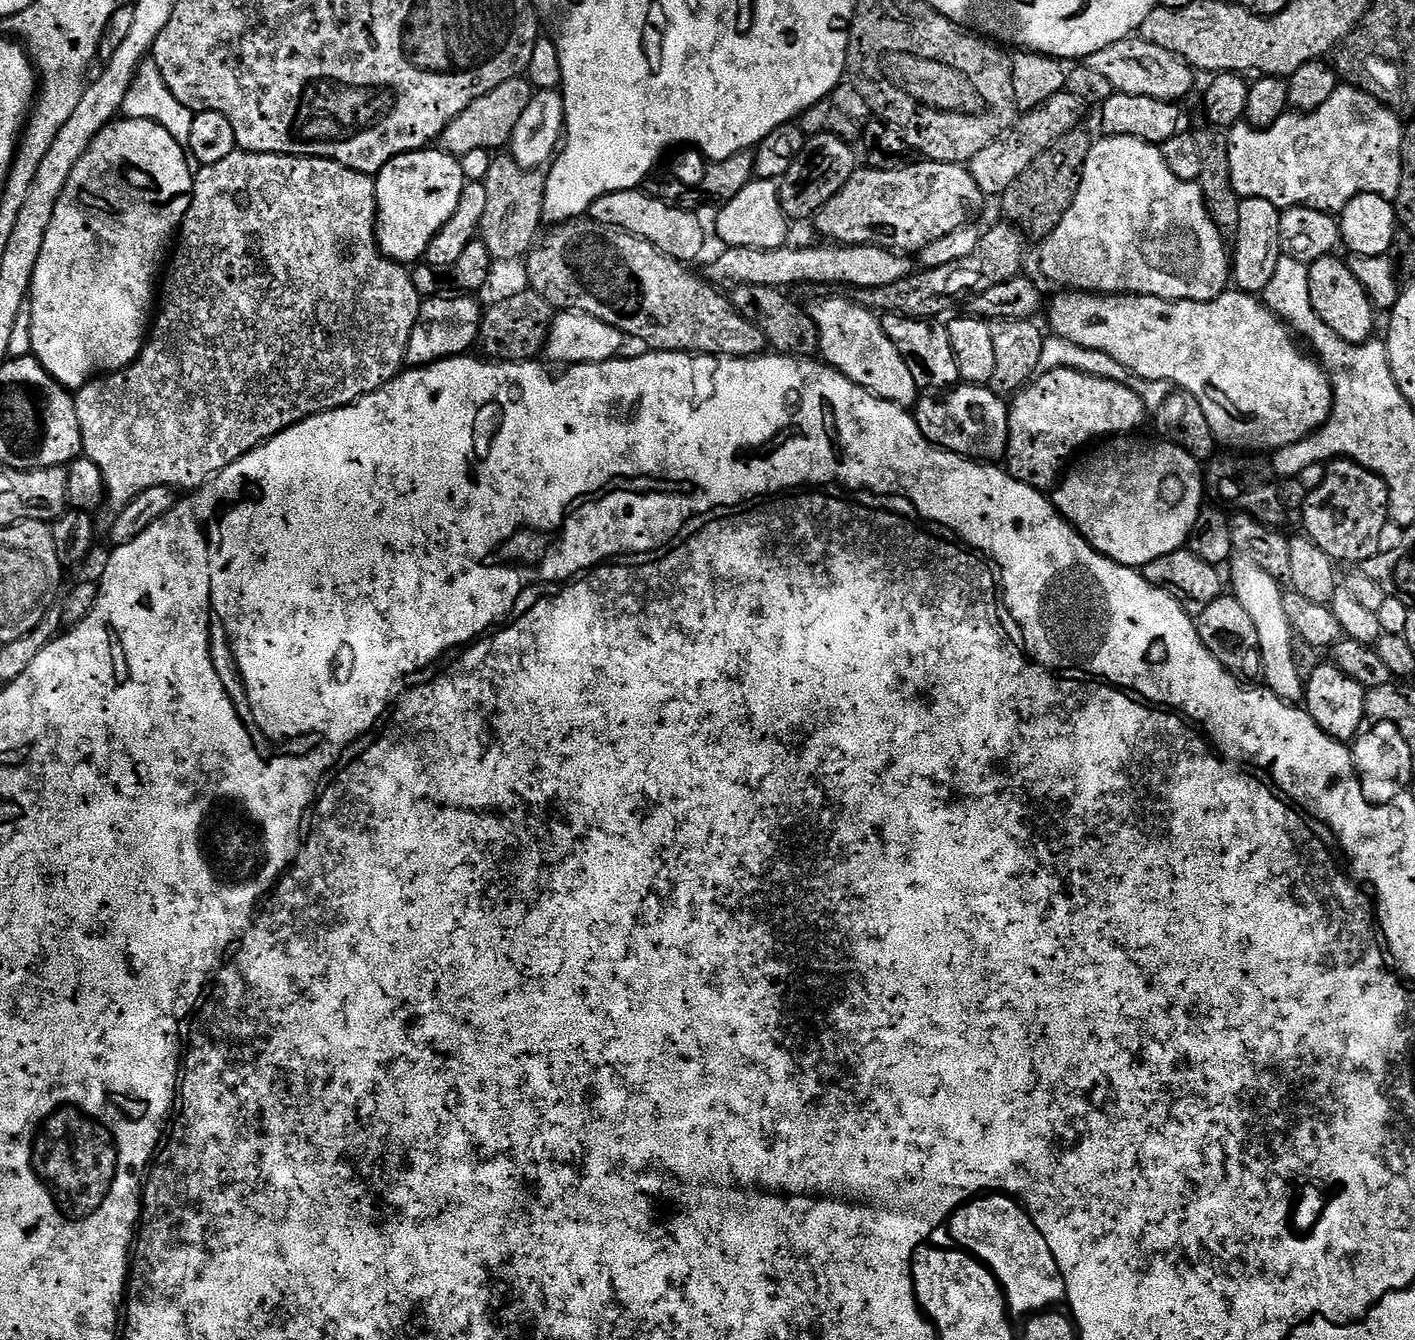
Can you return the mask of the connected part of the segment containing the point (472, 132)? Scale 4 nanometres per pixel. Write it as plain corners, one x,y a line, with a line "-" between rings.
517,78
510,82
502,82
502,86
494,86
490,94
470,102
458,118
446,126
446,130
440,135
439,147
450,155
461,158
466,154
473,153
474,150
484,150
491,153
494,148
500,148
511,141
514,134
514,126
518,126
518,118
522,118
522,113
526,106
530,106
534,95
534,89
527,79

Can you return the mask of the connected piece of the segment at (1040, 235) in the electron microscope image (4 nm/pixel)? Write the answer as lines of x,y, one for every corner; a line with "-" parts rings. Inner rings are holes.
1083,127
1075,128
1070,134
1062,134
1050,150
1038,154
1034,162
999,197
998,204
1004,207
1003,219
1023,232
1029,241
1042,242
1062,222
1066,210
1076,197
1080,175
1086,166
1086,158
1094,143
1093,137
1084,133

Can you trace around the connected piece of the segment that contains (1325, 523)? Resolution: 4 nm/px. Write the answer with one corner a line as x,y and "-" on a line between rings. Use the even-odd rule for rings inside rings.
1333,460
1325,471
1323,482
1309,491
1302,509
1303,516
1303,531
1330,554
1332,561
1352,564
1348,566
1363,565
1380,551
1378,538
1382,526
1390,523
1388,487
1380,476
1352,460

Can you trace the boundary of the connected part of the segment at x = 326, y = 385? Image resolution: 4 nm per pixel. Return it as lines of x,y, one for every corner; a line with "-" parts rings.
237,150
231,152
226,158
222,158
222,162
203,165
195,173
190,195
192,198
190,210
184,216
184,222
178,229
178,239
175,241
170,263
162,276
162,287
158,292
158,311
155,313
154,323
150,328
150,339
145,343
140,356
129,368
124,368
120,372
109,372
103,376
97,376
96,379
79,389
74,396
76,409
78,410
78,426
82,434
82,452
87,460
94,462
94,466
98,466
98,470
104,479
106,504
107,507
112,507
112,510
125,508
134,498
138,498
138,494
142,494
142,490
150,490
154,486
166,486
173,490
202,488
217,472
221,472
223,468
230,466
238,458
246,455
247,452
253,452
259,444
274,439
276,435
285,432
290,426
294,426
311,416
329,412
335,408
344,408
347,404
353,404
356,400
361,400
364,396
377,392
385,384
395,380
405,367
404,355
406,354
406,346
410,342
410,330
414,330
416,320
420,316
422,295
420,296
415,282
412,281
411,274
408,273
411,271
405,265
397,264
396,261
383,256
380,253
380,247
376,245
376,181
369,173
355,172
338,162
323,160
317,156
279,156
278,154
266,154
265,152
242,152

